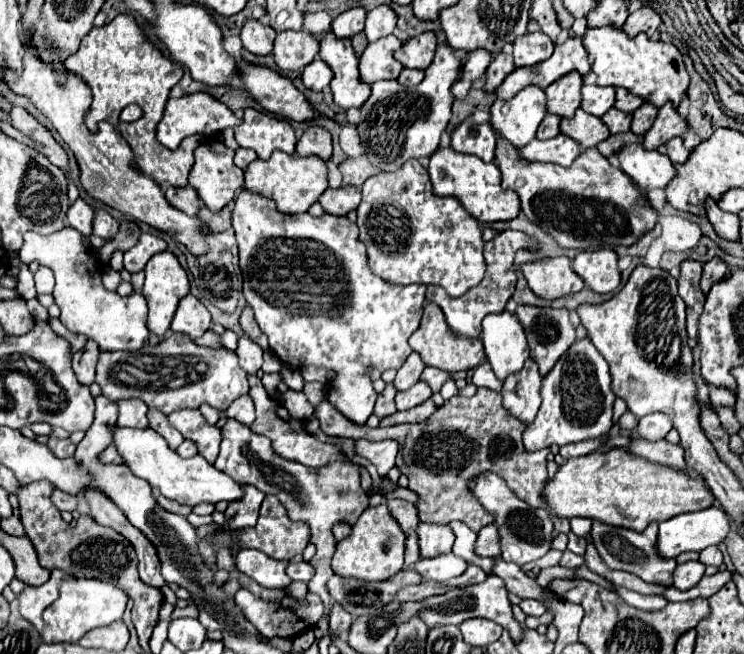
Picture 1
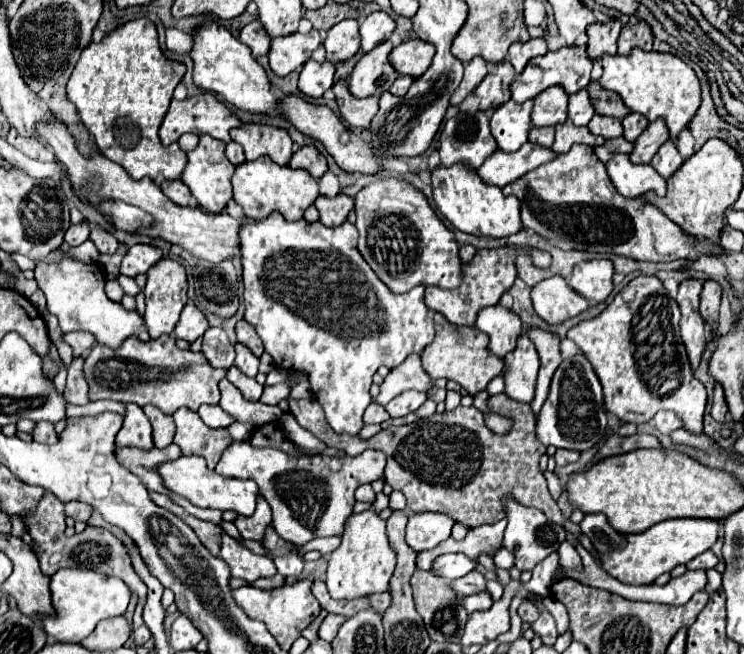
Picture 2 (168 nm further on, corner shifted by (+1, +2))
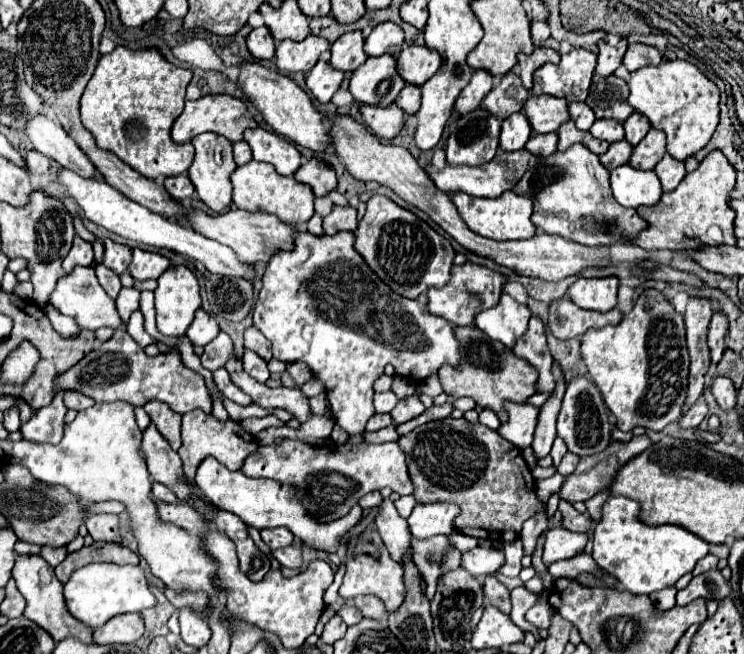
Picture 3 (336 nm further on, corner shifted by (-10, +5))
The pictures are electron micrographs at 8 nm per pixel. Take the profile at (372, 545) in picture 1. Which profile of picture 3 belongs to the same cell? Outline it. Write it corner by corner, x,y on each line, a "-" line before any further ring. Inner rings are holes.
371,524
371,526
367,526
367,530
361,534
363,538
367,536
367,540
371,540
375,546
379,546
379,550
381,550
381,558
379,560
375,560
375,558
371,558
371,556
367,556
367,554
359,554
359,556
349,556
349,560
345,562
345,576
343,576
343,584
341,584
341,588
339,588
339,594
345,598
345,600
351,600
351,598
355,598
355,596
359,596
359,594
373,594
373,596
377,596
383,604
385,604
385,610
391,614
391,612
395,612
395,610
399,610
399,606
403,604
403,600
405,600
405,582
403,582
403,566
401,564
397,564
395,560
391,560
391,556
389,556
389,552
387,552
387,548
383,546
383,542
381,542
381,538
379,538
379,532
377,532
377,528

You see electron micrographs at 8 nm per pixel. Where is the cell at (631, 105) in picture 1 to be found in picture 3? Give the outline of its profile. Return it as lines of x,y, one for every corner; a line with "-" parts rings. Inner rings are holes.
593,76
589,96
585,104
595,112
595,118
613,118
623,122
633,114
633,108
627,104
627,82
613,76

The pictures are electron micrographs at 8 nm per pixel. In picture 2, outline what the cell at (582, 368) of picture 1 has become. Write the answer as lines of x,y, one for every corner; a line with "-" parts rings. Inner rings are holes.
576,353
570,359
564,359
556,369
550,385
548,399
540,409
536,423
536,437
542,445
554,445
562,449
588,451
594,447
606,433
606,409
602,399
602,387
596,379
592,363
588,363
584,353

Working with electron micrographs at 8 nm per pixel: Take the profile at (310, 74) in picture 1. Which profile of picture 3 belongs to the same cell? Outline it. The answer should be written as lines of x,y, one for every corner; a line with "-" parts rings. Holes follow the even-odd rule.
317,62
307,74
307,88
319,102
329,102
343,82
343,72
331,68
327,62

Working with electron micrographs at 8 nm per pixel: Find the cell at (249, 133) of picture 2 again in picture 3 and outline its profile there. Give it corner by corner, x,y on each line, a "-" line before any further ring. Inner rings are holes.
265,128
245,130
245,142
251,146
253,158
257,162
271,164
281,176
293,176
301,166
301,154
295,144
275,132
269,132

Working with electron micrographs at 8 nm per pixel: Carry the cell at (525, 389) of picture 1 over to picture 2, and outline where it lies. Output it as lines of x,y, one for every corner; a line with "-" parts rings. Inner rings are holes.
522,333
518,347
504,357
504,365
506,395
520,403
532,403
540,359
534,343
528,339
526,333

